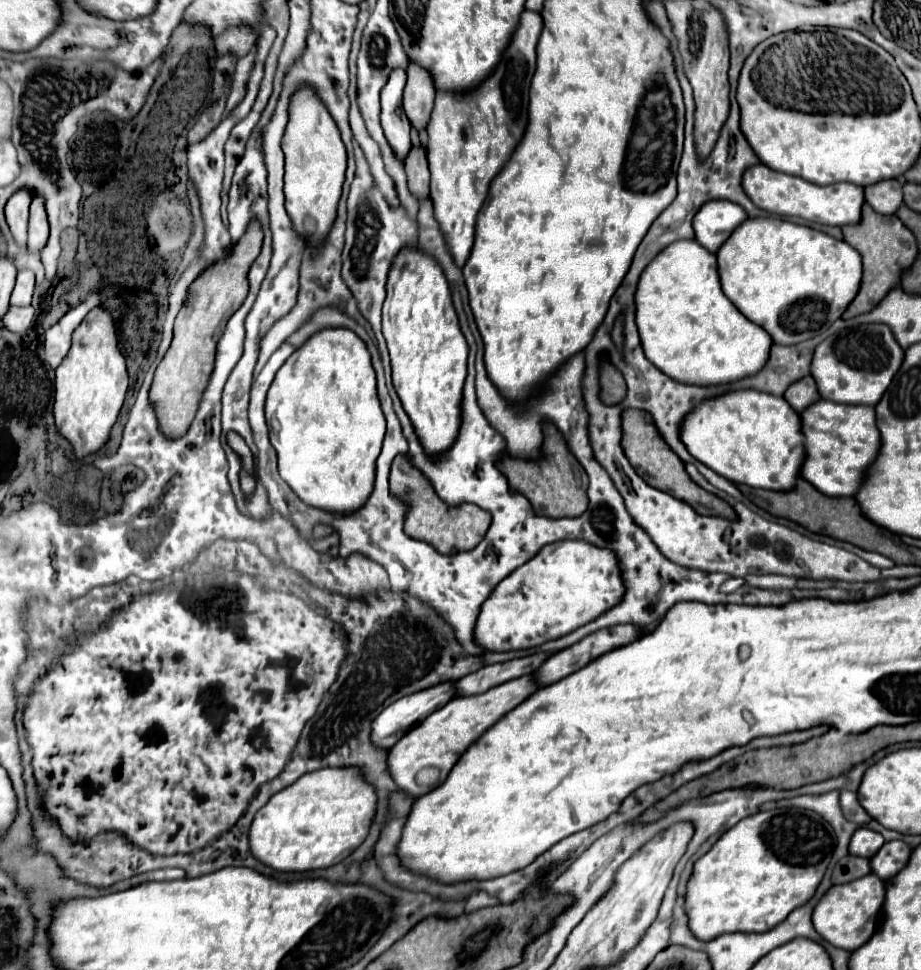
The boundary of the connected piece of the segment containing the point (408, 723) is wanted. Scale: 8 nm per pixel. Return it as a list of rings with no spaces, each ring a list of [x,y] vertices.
[[[441,683],[401,697],[385,707],[371,723],[371,743],[379,749],[391,749],[411,727],[453,699],[449,687],[453,687],[453,683]]]

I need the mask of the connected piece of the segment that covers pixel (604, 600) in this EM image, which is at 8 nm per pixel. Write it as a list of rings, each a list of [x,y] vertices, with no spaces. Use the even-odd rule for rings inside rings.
[[[583,541],[551,543],[491,591],[475,623],[475,643],[485,651],[539,647],[593,621],[607,607],[619,603],[623,589],[613,551],[597,549]]]

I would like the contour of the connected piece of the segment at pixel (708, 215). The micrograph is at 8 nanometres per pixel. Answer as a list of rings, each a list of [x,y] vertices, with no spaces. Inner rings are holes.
[[[729,201],[705,203],[705,207],[701,207],[701,211],[697,211],[697,215],[693,217],[695,239],[711,253],[717,253],[719,247],[727,241],[727,237],[745,219],[747,213],[737,203],[729,203]]]

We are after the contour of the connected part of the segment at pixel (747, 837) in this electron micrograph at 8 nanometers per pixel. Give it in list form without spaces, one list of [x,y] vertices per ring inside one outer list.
[[[777,807],[777,809],[771,809],[771,811],[759,811],[759,813],[755,813],[755,815],[749,815],[749,817],[741,819],[735,827],[731,827],[729,831],[725,831],[725,833],[719,837],[719,841],[717,841],[703,857],[699,857],[699,859],[695,861],[695,865],[693,865],[693,873],[691,873],[689,881],[687,881],[687,893],[685,893],[685,915],[687,915],[687,919],[689,919],[689,929],[691,929],[691,933],[693,933],[699,941],[705,941],[705,943],[707,943],[707,941],[713,941],[713,939],[717,939],[717,937],[721,937],[721,935],[725,935],[725,933],[763,933],[763,931],[773,929],[775,925],[779,925],[781,921],[785,921],[787,915],[789,915],[795,907],[805,905],[805,903],[813,897],[813,893],[815,893],[815,889],[817,889],[817,885],[819,885],[819,881],[821,881],[821,877],[823,877],[827,865],[829,865],[833,847],[835,847],[833,829],[829,827],[829,823],[825,823],[825,819],[821,819],[815,811],[809,811],[809,809]]]

